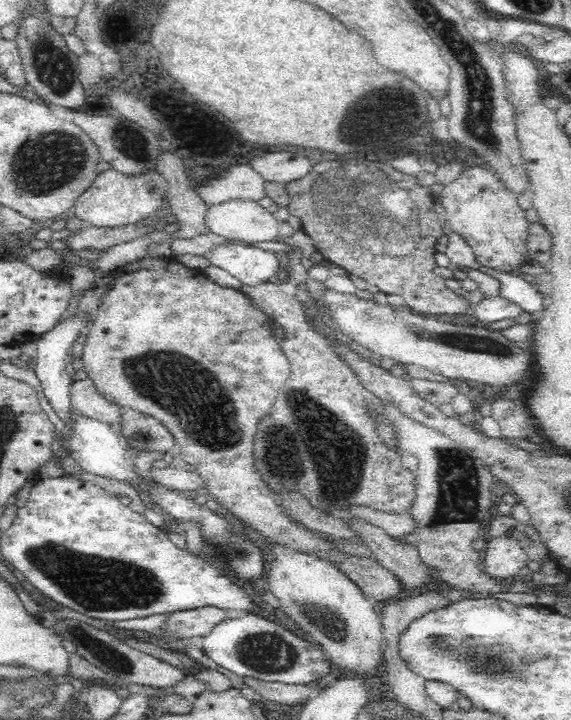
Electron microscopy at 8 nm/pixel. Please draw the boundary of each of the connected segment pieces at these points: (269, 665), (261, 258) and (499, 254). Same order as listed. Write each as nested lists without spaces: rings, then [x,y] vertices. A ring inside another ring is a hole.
[[[252,614],[219,622],[203,638],[203,650],[218,666],[223,666],[238,676],[252,677],[264,682],[304,685],[320,679],[329,672],[328,656],[318,645],[298,638],[278,623]]]
[[[218,244],[212,246],[204,256],[210,266],[222,268],[240,282],[254,286],[270,279],[280,267],[279,259],[272,251],[242,244]]]
[[[482,164],[466,166],[458,178],[445,185],[437,199],[445,209],[443,221],[467,241],[481,265],[507,273],[528,259],[526,242],[530,223],[526,220],[525,210],[517,203],[517,196],[507,194]]]

